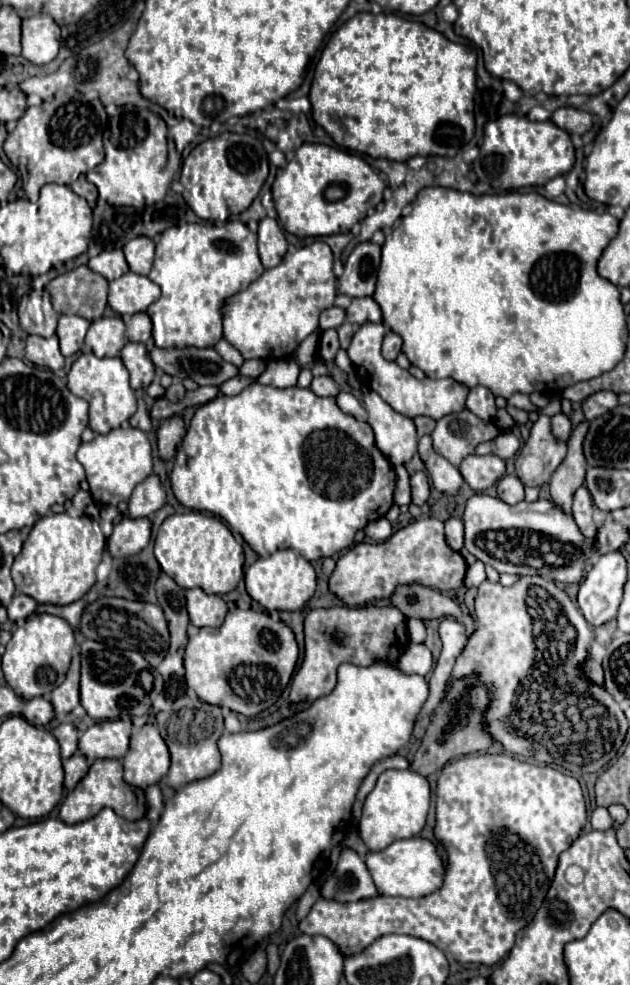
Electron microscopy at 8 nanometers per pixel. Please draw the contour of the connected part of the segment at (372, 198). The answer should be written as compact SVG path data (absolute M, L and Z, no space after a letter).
M302 144L272 184L272 198L284 230L296 236L350 232L370 208L382 202L386 184L360 156L326 144Z

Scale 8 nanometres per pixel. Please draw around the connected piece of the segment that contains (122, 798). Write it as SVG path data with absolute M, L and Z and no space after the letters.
M94 760L94 764L90 766L88 774L78 782L78 786L68 792L66 800L60 806L60 820L66 824L78 824L84 822L88 818L94 818L102 808L112 808L114 812L118 812L118 816L136 822L140 818L144 818L144 792L136 790L134 786L126 784L122 778L122 762L120 760Z

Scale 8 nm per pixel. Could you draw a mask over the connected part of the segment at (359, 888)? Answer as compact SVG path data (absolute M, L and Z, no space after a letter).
M344 848L334 876L322 884L320 894L326 896L326 900L358 902L378 896L378 888L374 888L374 880L370 880L366 862L356 852Z

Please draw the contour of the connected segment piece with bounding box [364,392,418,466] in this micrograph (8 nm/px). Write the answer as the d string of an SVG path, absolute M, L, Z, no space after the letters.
M376 392L364 394L364 410L374 430L376 446L394 464L406 464L416 454L418 436L410 418L394 412Z

